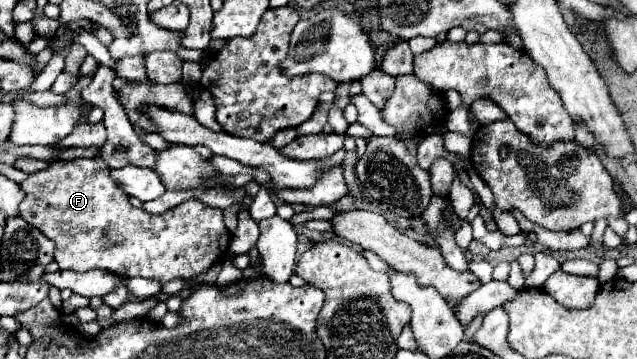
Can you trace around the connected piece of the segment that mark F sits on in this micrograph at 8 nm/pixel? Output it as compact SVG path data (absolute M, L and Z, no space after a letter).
M101 156L53 162L45 170L31 172L21 182L21 190L27 198L19 206L19 216L55 242L55 262L59 264L59 270L87 272L93 268L103 268L117 276L141 276L157 280L161 286L165 286L175 278L191 280L209 272L209 268L217 264L229 250L231 234L227 234L223 224L223 210L205 206L197 200L181 202L163 214L149 214L141 208L133 208L127 194L111 180L111 170Z

